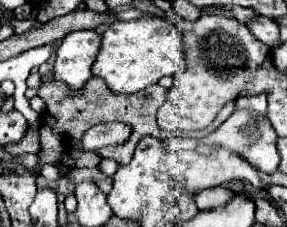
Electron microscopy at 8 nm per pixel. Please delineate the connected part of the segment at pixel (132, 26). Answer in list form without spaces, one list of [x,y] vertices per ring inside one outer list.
[[[143,17],[137,21],[115,21],[101,37],[101,49],[93,63],[93,75],[105,79],[115,93],[137,93],[155,85],[165,75],[177,75],[185,69],[183,41],[179,29],[161,17]]]

